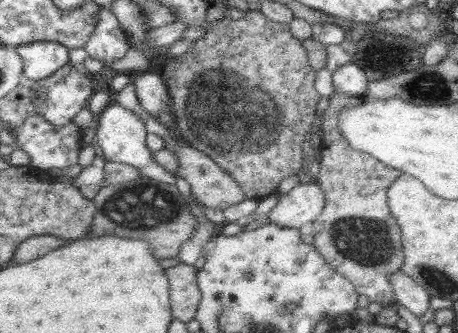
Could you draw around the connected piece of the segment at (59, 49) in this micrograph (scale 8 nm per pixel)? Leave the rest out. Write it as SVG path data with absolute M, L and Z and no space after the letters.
M58 41L33 42L17 47L24 59L26 78L44 80L70 65L70 47Z

